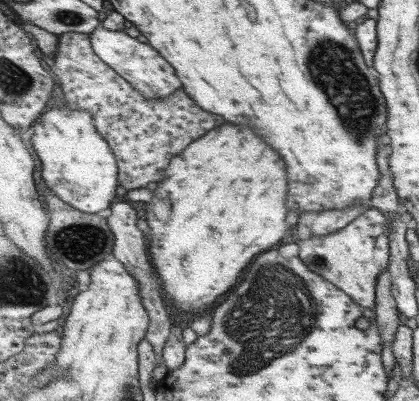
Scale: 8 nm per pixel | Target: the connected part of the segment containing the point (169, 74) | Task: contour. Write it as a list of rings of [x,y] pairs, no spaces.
[[[101,25],[90,36],[95,53],[118,71],[123,79],[127,79],[141,93],[144,93],[146,98],[166,98],[183,87],[175,69],[163,59],[163,55],[157,49],[153,49],[147,43],[141,43],[135,37],[130,37],[125,30],[110,30]]]

